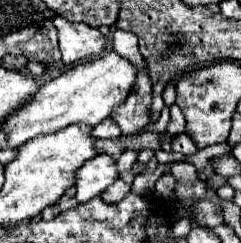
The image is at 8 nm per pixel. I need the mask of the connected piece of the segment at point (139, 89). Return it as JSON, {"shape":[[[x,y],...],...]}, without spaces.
{"shape":[[[136,68],[136,80],[130,88],[126,100],[114,108],[112,118],[120,126],[122,134],[136,134],[150,122],[152,104],[152,82],[148,78],[148,68]]]}

